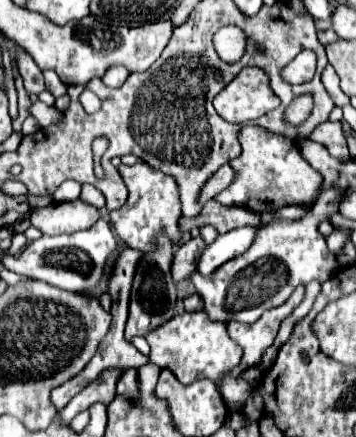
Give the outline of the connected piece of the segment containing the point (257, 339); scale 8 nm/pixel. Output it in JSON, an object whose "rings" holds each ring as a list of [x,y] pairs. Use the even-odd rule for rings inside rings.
{"rings":[[[298,286],[282,306],[264,312],[258,322],[254,322],[254,324],[228,322],[230,338],[238,346],[242,346],[242,350],[244,350],[240,370],[256,366],[262,360],[262,354],[264,354],[266,348],[272,346],[274,336],[276,336],[282,320],[288,318],[300,306],[302,298],[304,298],[304,286]]]}

